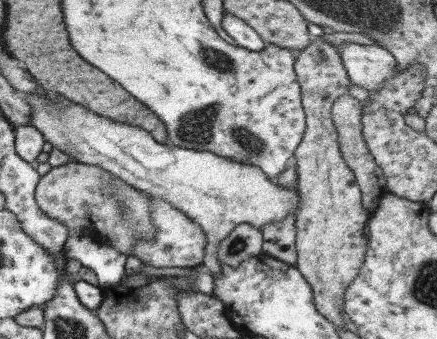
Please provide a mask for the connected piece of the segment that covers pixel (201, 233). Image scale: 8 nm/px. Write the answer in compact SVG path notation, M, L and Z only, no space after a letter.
M143 192L153 202L151 206L154 226L157 228L155 238L140 240L132 255L138 258L144 265L151 265L158 268L177 267L198 267L203 266L207 253L208 236L205 230L200 227L186 212L180 211L176 206L170 204L164 198L151 196Z

